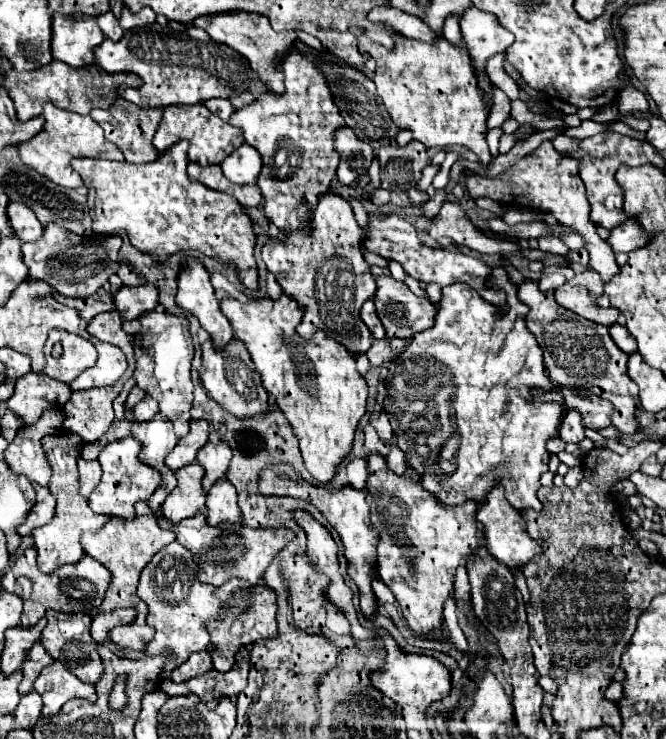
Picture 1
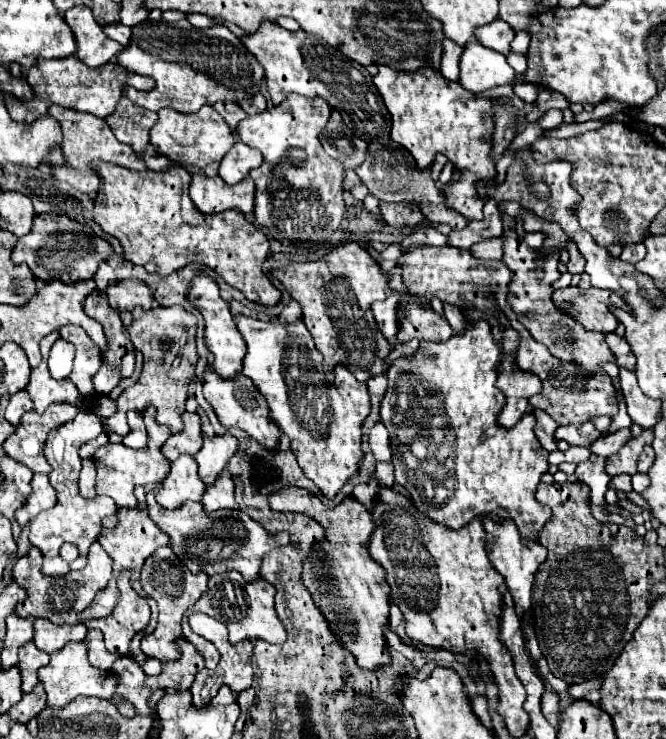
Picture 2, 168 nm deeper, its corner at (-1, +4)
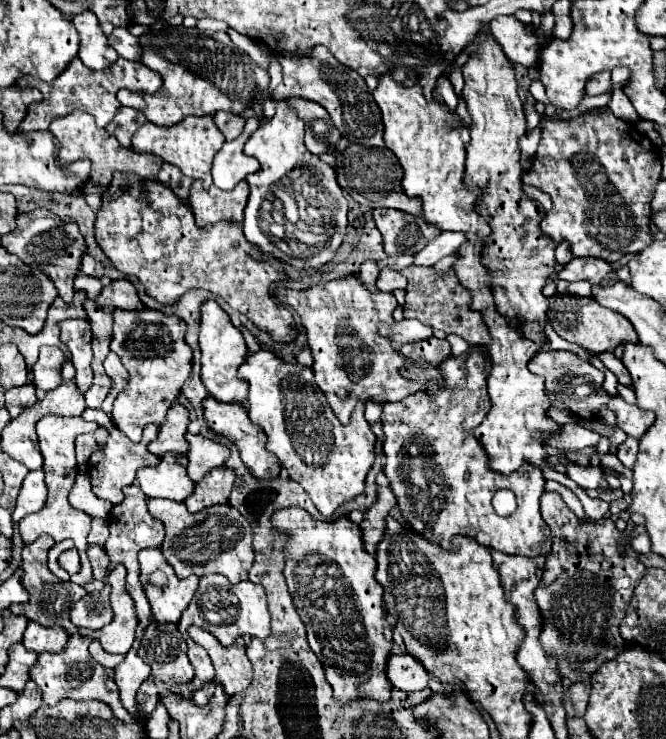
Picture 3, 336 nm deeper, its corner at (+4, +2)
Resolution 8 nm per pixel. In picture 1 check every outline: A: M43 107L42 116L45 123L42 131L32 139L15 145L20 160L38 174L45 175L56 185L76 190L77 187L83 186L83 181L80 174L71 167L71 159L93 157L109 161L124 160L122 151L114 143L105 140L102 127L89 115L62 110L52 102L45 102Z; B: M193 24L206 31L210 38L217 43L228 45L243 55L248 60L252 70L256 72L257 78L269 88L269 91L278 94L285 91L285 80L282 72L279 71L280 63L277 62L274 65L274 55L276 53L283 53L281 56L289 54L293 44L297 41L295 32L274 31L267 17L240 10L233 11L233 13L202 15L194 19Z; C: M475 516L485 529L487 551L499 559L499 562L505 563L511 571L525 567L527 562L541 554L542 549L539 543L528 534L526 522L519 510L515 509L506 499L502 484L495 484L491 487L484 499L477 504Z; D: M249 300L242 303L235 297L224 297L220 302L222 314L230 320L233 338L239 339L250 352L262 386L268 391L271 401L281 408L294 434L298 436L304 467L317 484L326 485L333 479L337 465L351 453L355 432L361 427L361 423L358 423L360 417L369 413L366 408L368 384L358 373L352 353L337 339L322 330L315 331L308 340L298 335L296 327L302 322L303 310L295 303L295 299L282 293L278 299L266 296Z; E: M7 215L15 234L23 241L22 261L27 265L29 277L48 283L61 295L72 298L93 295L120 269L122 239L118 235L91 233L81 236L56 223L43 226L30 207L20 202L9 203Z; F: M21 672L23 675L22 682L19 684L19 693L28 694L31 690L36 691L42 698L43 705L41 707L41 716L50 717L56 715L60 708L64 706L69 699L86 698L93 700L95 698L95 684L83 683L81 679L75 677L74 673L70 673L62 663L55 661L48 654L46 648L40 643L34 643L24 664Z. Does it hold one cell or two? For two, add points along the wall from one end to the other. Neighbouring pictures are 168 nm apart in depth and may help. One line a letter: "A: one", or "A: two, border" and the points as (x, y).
A: one
B: one
C: one
D: one
E: two, border (44, 226), (42, 234), (38, 239), (23, 242)
F: two, border (54, 659), (36, 676), (32, 686), (33, 689)

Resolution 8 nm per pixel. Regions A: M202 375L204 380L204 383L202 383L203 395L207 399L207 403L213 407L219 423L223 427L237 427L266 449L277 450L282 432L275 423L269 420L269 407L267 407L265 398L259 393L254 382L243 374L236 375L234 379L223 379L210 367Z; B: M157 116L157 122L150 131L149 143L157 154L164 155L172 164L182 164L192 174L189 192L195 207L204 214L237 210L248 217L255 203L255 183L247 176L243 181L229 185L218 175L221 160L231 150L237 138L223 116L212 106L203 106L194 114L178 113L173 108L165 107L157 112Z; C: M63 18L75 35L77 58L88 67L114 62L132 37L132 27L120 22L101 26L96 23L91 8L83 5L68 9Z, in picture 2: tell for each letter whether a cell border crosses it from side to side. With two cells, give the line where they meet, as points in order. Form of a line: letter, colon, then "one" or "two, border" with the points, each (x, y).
A: one
B: two, border (217, 173), (215, 176), (210, 177), (198, 170), (192, 174)
C: two, border (103, 26), (102, 29), (105, 33), (123, 48)

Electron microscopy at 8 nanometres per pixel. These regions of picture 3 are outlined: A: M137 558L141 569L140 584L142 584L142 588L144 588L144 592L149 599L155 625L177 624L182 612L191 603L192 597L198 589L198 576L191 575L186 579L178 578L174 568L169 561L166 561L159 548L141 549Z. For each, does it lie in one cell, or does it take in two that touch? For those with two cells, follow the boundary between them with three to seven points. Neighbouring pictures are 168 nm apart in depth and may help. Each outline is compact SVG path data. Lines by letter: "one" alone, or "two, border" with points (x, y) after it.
A: one

